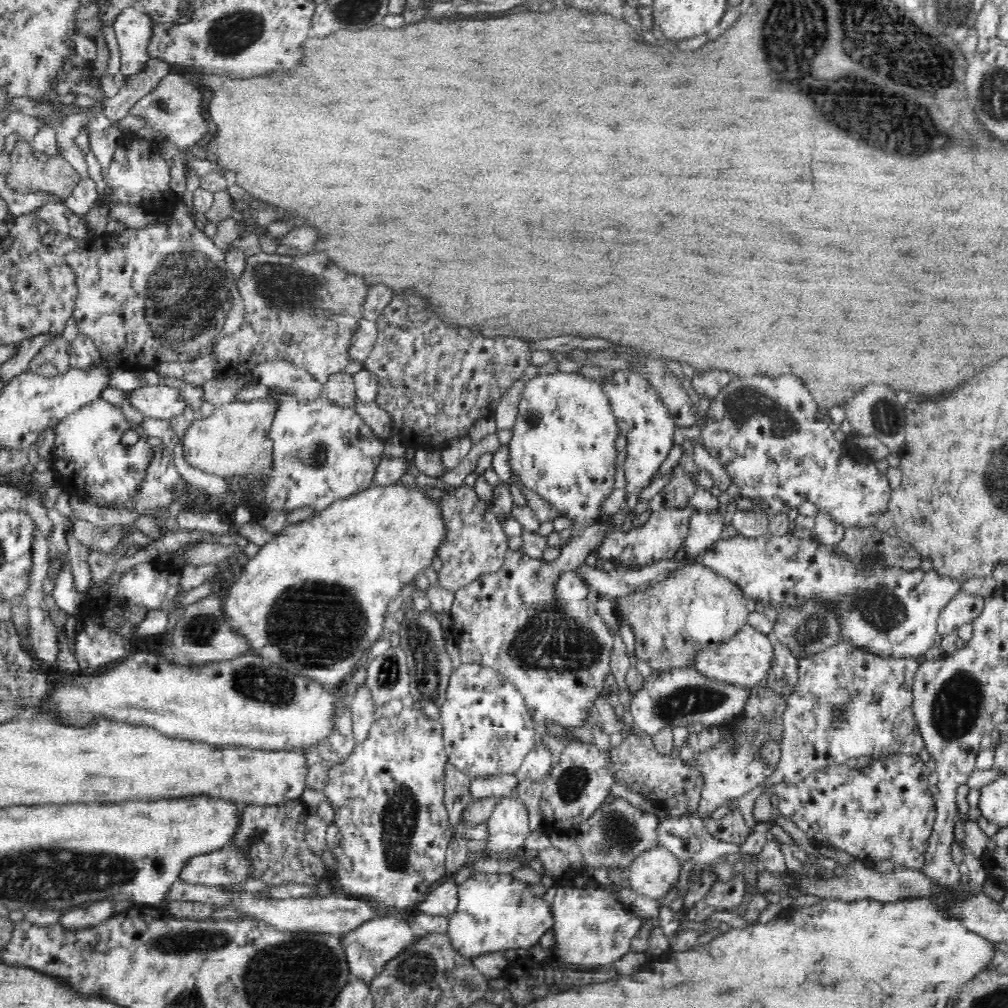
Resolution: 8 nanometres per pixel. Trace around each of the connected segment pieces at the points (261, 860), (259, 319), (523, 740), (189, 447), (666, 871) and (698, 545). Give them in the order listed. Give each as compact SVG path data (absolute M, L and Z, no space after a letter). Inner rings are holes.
M301 799L272 805L243 805L242 823L232 844L250 853L255 870L252 872L252 878L259 879L268 885L297 883L316 886L322 880L326 873L325 863L320 856L312 852L304 839L304 823L308 815L309 811Z
M261 251L245 257L244 272L236 279L236 286L244 303L244 324L212 346L210 356L218 364L214 378L231 380L252 372L261 362L278 359L305 367L318 382L324 383L330 374L344 371L352 361L348 344L362 319L362 304L369 287L362 277L338 270L334 264L328 264L326 256L316 252L279 255ZM284 336L291 336L294 343L286 344Z
M462 663L453 669L439 720L448 763L471 779L514 774L538 738L518 689L496 670L478 663Z
M272 400L233 402L216 406L212 416L196 418L182 438L184 458L190 466L226 479L244 475L251 480L266 478L272 465L271 425L276 413Z
M666 847L644 851L626 869L626 884L638 895L661 900L678 886L682 861Z
M718 510L709 513L693 511L689 518L688 535L680 550L683 558L696 558L706 552L712 544L721 540L724 528L724 515Z

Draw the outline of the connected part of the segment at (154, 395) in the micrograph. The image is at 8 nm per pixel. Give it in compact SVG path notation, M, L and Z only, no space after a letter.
M165 384L136 388L126 392L126 395L128 402L144 417L170 421L173 417L183 415L189 407L176 389Z

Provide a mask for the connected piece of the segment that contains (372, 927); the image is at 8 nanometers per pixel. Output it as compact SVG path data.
M383 913L374 919L364 920L348 932L340 933L338 938L345 953L349 974L364 982L375 979L388 961L392 961L394 956L402 953L417 938L403 917L399 918L393 914L387 916Z

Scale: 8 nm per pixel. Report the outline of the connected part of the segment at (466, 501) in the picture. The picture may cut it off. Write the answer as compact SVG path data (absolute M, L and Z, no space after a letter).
M499 483L493 487L494 502L486 505L478 498L475 489L463 484L441 492L440 503L443 517L448 528L448 541L439 548L438 558L442 567L437 572L437 582L446 590L456 592L474 578L490 572L496 572L506 558L509 538L506 537L500 518L510 515L513 506L508 484Z

